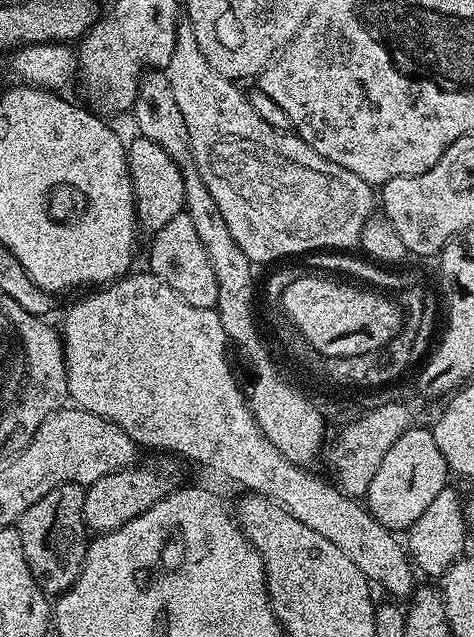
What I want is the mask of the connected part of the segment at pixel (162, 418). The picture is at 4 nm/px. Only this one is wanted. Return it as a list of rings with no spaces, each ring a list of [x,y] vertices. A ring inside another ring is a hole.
[[[138,271],[130,272],[128,275],[124,277],[118,277],[116,281],[98,288],[96,291],[90,292],[93,293],[90,297],[85,297],[82,301],[77,301],[73,306],[70,307],[69,310],[65,313],[65,322],[62,325],[59,325],[59,336],[61,338],[61,344],[65,347],[65,371],[67,373],[67,387],[69,388],[69,397],[71,398],[72,404],[74,406],[80,407],[82,409],[86,409],[87,411],[91,411],[95,415],[99,415],[103,419],[107,419],[111,423],[115,423],[119,427],[123,427],[123,431],[127,431],[127,435],[131,435],[131,439],[133,440],[138,447],[144,447],[145,445],[149,449],[170,449],[173,453],[178,453],[181,457],[186,457],[189,461],[198,461],[201,465],[206,465],[209,469],[214,469],[215,472],[218,473],[221,477],[226,477],[229,481],[238,481],[241,485],[246,485],[244,488],[251,493],[258,493],[259,495],[263,495],[264,497],[270,497],[273,502],[277,505],[281,505],[284,507],[292,517],[295,519],[299,519],[299,523],[307,523],[307,527],[311,527],[315,531],[319,531],[319,535],[323,535],[323,539],[331,539],[331,543],[335,543],[335,547],[339,547],[339,551],[343,551],[343,555],[347,555],[347,559],[351,559],[351,563],[355,563],[359,567],[359,571],[363,571],[363,575],[368,577],[370,582],[376,583],[377,581],[381,585],[385,585],[385,589],[389,593],[394,593],[394,598],[400,599],[399,597],[405,597],[404,599],[412,598],[413,590],[415,588],[415,582],[413,582],[413,573],[415,574],[414,566],[411,564],[410,558],[407,556],[406,550],[403,548],[402,542],[401,545],[396,541],[394,530],[388,529],[387,527],[383,527],[378,523],[372,515],[369,514],[368,508],[360,500],[354,499],[352,497],[348,497],[346,493],[342,493],[340,489],[337,488],[336,484],[324,481],[321,477],[316,477],[315,474],[309,473],[313,471],[306,471],[302,466],[296,465],[295,463],[291,463],[291,459],[287,459],[281,454],[279,451],[279,447],[275,447],[275,443],[271,443],[270,441],[263,436],[261,433],[261,428],[257,426],[257,420],[253,418],[253,412],[249,409],[249,403],[246,397],[246,394],[241,393],[241,389],[237,386],[237,377],[233,374],[233,369],[229,366],[229,353],[228,349],[231,349],[231,342],[228,337],[225,336],[225,332],[223,331],[223,323],[219,319],[219,315],[217,314],[216,308],[212,309],[204,309],[203,307],[191,307],[191,303],[187,303],[183,300],[179,294],[175,291],[171,291],[171,287],[167,287],[167,283],[163,283],[160,279],[158,279],[155,274],[150,273],[148,271],[142,271],[142,273],[137,273]]]

